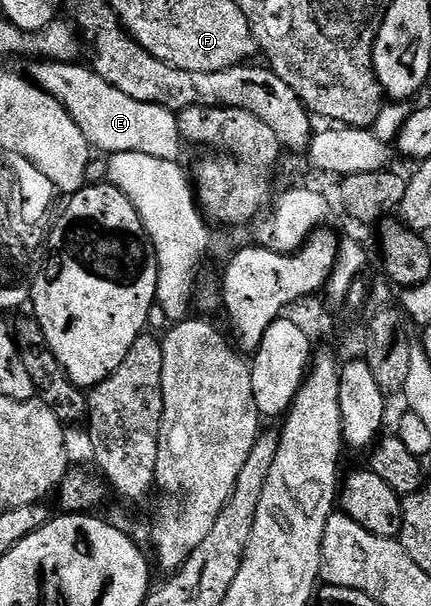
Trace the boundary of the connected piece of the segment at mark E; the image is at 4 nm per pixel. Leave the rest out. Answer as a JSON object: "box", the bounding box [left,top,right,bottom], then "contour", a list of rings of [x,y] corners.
{"box":[28,60,184,162],"contour":[[[38,60],[33,65],[28,71],[30,81],[68,111],[95,151],[100,150],[98,152],[106,156],[120,152],[144,152],[144,156],[156,156],[169,162],[181,159],[184,139],[175,111],[160,104],[148,104],[144,100],[124,96],[120,88],[112,88],[112,84],[108,84],[108,80],[100,77],[89,65],[49,60]]]}

